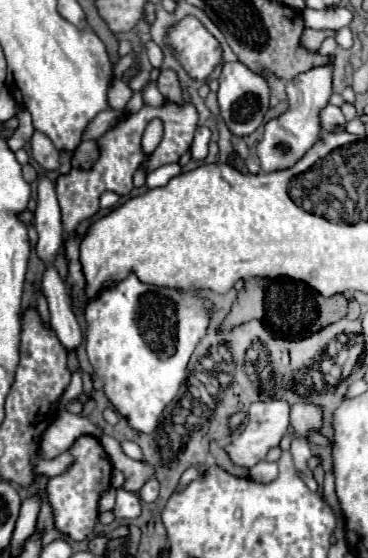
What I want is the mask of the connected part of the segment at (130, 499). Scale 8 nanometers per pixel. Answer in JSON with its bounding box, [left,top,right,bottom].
[115,488,141,518]

